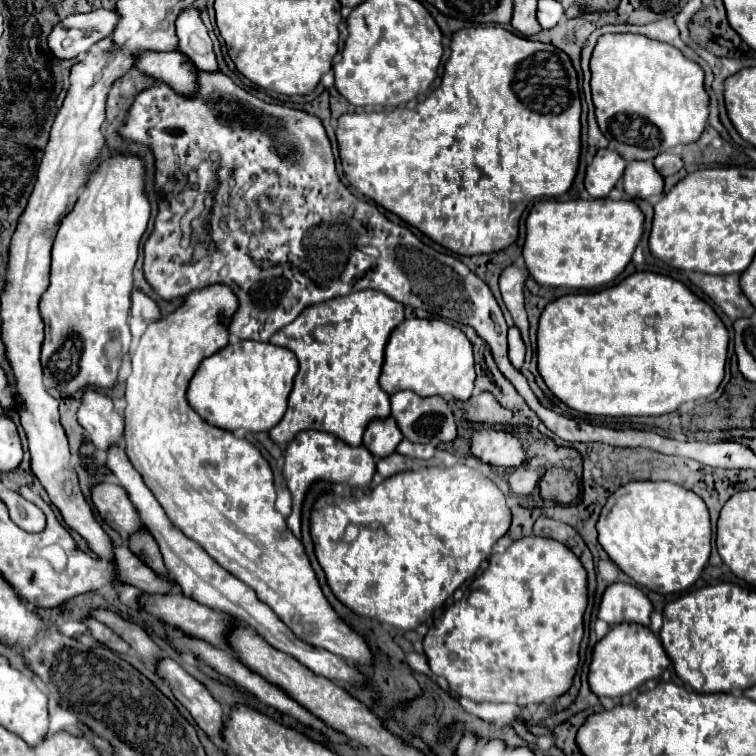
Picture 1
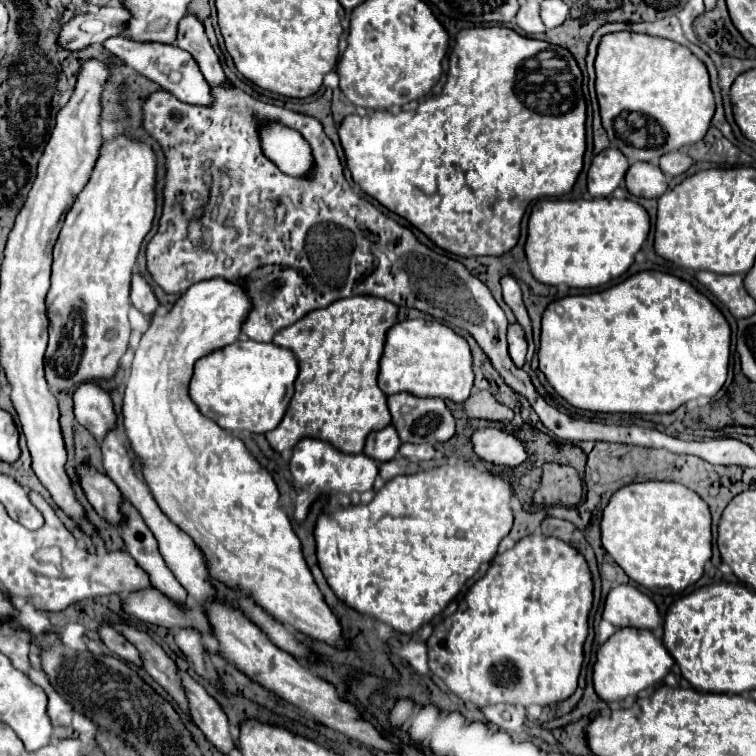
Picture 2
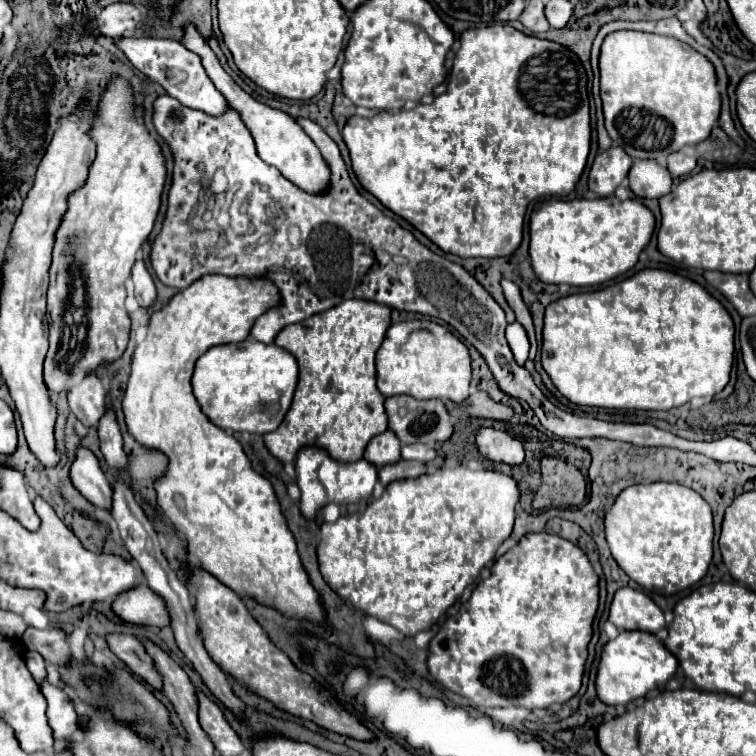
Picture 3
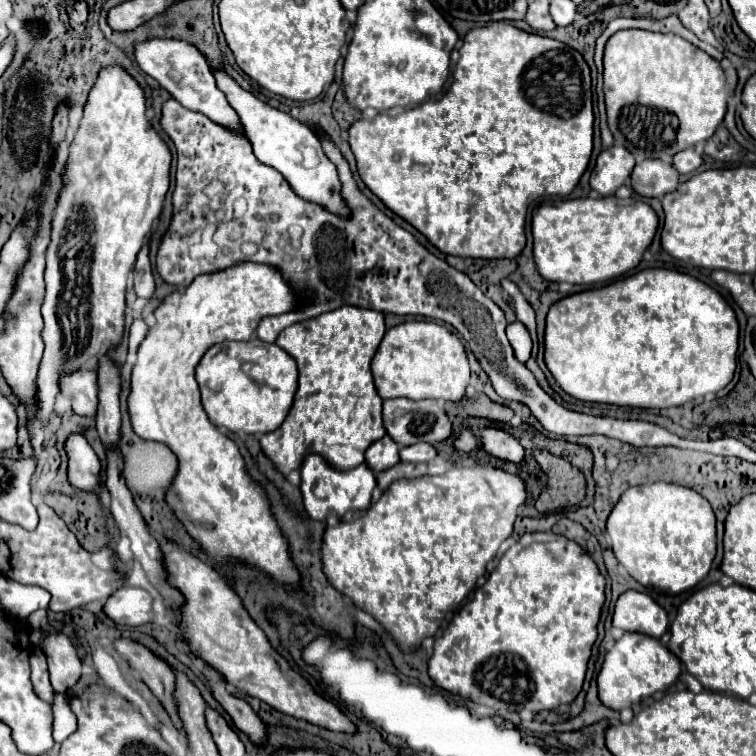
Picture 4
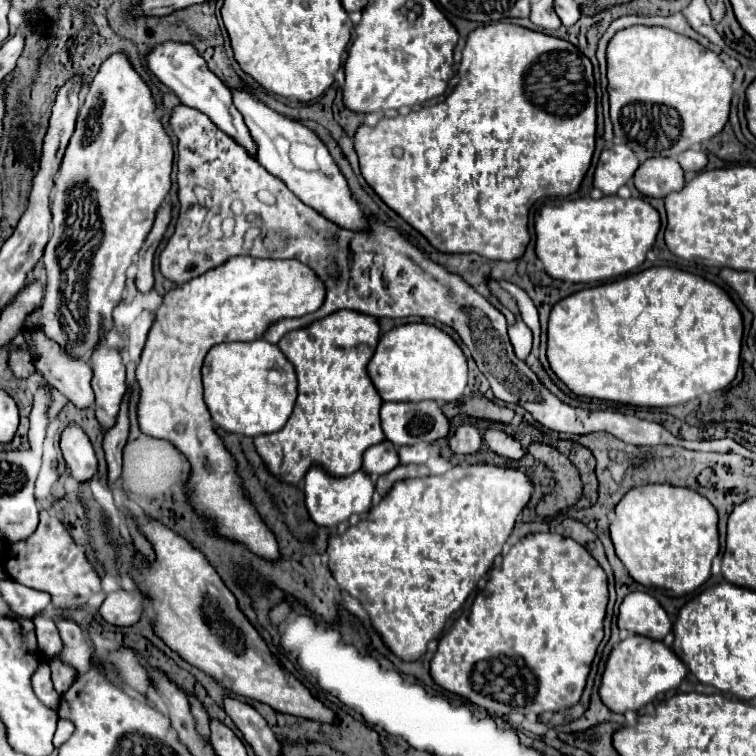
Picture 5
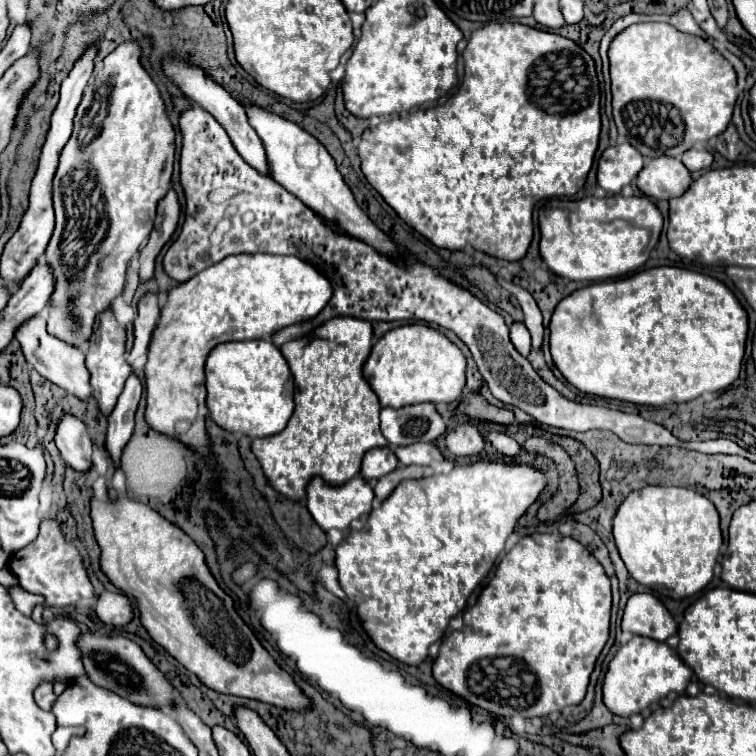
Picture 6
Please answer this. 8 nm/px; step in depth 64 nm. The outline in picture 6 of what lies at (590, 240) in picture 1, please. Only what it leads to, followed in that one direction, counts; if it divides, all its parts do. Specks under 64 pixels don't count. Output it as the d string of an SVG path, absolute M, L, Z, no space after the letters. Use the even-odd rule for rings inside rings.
M646 196L568 198L564 205L558 201L558 207L544 208L546 214L538 220L540 256L556 276L568 280L600 282L638 270L656 246L664 224L660 210Z

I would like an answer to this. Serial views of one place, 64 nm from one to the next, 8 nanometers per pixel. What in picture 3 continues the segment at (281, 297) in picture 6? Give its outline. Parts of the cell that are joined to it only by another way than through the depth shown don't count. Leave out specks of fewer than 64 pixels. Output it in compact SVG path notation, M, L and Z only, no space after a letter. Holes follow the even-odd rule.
M222 274L202 276L188 286L188 290L178 292L168 306L152 314L148 334L138 344L132 358L132 374L122 400L122 410L128 432L134 440L144 444L144 448L160 448L160 452L168 456L168 468L164 470L164 476L156 480L156 500L164 516L188 540L192 558L196 558L200 566L222 584L236 590L238 596L250 596L258 604L274 608L286 618L326 626L328 616L320 602L320 594L314 590L302 566L294 534L288 528L270 480L252 470L252 462L232 434L226 434L222 428L212 424L206 414L202 414L190 386L194 364L208 348L246 340L254 320L270 306L276 306L278 300L276 286L264 278L246 280Z

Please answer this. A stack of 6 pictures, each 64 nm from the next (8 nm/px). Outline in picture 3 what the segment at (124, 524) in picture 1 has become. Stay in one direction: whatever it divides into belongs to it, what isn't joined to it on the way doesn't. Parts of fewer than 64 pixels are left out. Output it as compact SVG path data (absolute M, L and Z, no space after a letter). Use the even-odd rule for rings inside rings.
M78 450L70 468L70 478L88 502L100 510L108 510L108 504L112 504L112 484L108 484L108 476L100 470L100 464L90 450Z

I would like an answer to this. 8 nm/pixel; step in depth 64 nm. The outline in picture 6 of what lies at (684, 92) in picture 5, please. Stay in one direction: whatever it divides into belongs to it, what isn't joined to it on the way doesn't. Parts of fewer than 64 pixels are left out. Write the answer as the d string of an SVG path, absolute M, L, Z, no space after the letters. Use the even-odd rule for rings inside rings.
M646 22L622 30L608 48L612 80L612 116L618 128L618 142L628 142L648 160L658 156L680 158L698 142L708 142L726 130L732 120L736 102L736 72L716 48L698 38L684 34L670 24Z

